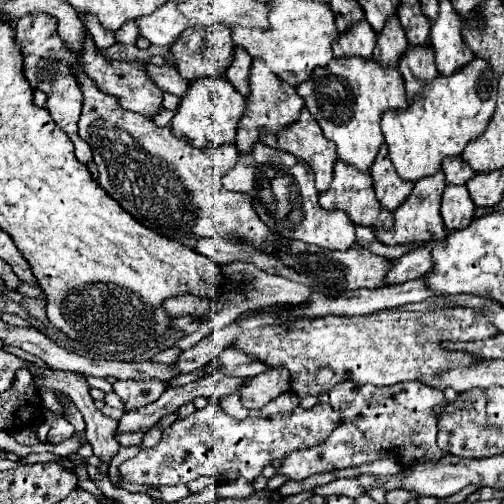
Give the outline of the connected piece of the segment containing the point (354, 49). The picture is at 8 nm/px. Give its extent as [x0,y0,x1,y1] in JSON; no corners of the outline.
[334,20,376,60]

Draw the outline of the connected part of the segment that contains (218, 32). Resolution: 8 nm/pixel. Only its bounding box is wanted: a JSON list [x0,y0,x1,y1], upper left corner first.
[172,24,234,82]

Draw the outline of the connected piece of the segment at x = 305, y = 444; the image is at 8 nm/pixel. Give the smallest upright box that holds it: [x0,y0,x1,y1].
[118,402,340,486]

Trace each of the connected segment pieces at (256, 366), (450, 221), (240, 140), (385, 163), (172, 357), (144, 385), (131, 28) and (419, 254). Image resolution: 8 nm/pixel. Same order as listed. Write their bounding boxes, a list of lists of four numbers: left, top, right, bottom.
[[218,348,268,376],[442,186,476,232],[236,58,304,154],[370,144,412,212],[152,348,180,364],[114,380,166,412],[116,22,140,44],[388,248,432,284]]

